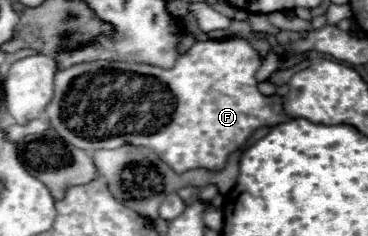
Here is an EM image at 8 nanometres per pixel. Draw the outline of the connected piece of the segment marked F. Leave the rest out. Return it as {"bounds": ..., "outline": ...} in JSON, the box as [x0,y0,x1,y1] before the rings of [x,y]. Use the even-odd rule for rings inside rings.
{"bounds":[46,40,288,174],"outline":[[[206,40],[196,42],[186,54],[182,54],[172,70],[162,70],[134,62],[82,62],[60,70],[54,76],[54,98],[46,108],[52,128],[68,144],[80,150],[118,148],[124,144],[146,146],[154,150],[176,174],[192,168],[206,168],[220,172],[230,154],[234,154],[260,126],[278,126],[288,118],[284,112],[282,96],[264,96],[256,90],[256,72],[262,64],[262,56],[248,40]]]}

